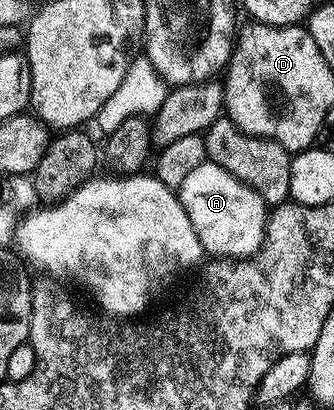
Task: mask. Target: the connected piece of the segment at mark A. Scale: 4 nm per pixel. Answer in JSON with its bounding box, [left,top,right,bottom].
[177,162,269,261]

